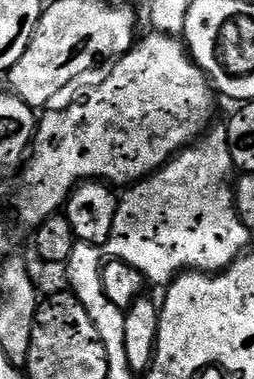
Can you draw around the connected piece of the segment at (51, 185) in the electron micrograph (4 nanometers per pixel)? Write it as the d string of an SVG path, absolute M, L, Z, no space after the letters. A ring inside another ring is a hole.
M163 33L149 34L143 39L141 36L129 53L113 60L111 67L114 68L107 73L106 80L83 103L74 103L63 111L47 110L39 118L32 150L21 168L22 184L18 187L18 215L30 229L59 214L78 184L105 181L111 185L133 185L201 139L211 126L216 92L209 77L190 58L181 38Z

